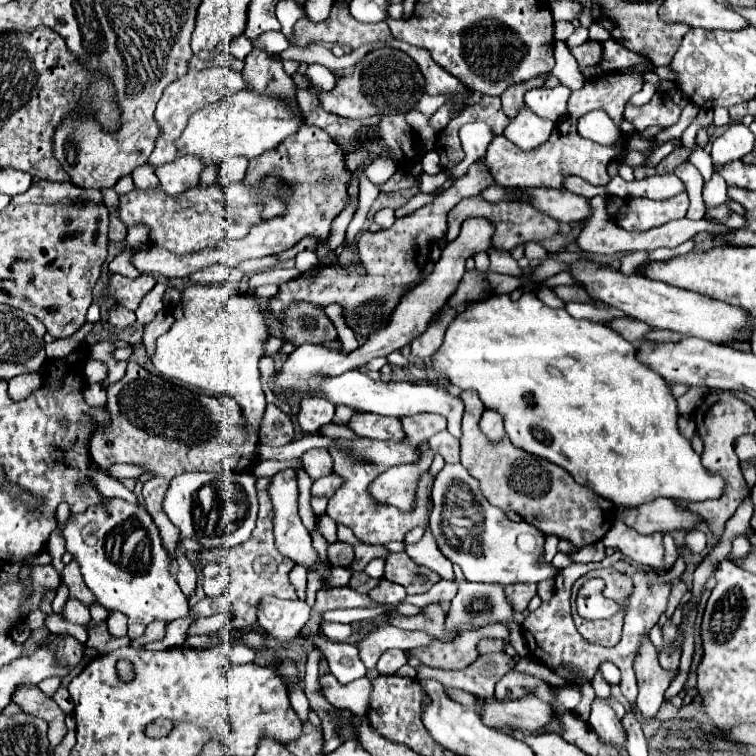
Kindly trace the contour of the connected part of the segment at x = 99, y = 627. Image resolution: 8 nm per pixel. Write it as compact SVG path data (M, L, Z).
M90 622L86 628L88 628L88 642L86 642L86 646L98 650L100 654L110 654L110 652L114 652L114 650L130 644L127 635L121 640L112 638L108 634L108 630L106 630L106 622L98 622L98 624Z

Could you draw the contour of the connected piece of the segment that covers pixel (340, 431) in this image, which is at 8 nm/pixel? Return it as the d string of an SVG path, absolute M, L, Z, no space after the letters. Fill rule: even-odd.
M326 424L322 426L322 434L328 436L328 438L334 438L334 436L344 436L344 438L350 438L352 432L346 428L346 426L338 426L338 424Z

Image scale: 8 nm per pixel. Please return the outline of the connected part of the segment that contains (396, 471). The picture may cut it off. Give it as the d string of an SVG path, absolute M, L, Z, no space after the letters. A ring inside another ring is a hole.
M422 442L418 464L394 466L380 474L370 484L370 494L378 502L394 504L400 510L410 510L414 506L414 488L418 482L418 474L428 470L430 464L432 464L432 450L428 442Z

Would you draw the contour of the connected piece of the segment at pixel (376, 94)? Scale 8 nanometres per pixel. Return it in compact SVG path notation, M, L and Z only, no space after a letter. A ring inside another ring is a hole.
M378 48L370 50L356 66L352 74L336 74L336 86L328 92L320 90L306 76L306 88L318 96L318 104L324 112L362 120L368 116L396 116L408 114L416 102L422 98L426 80L418 68L418 64L404 52L394 48Z

